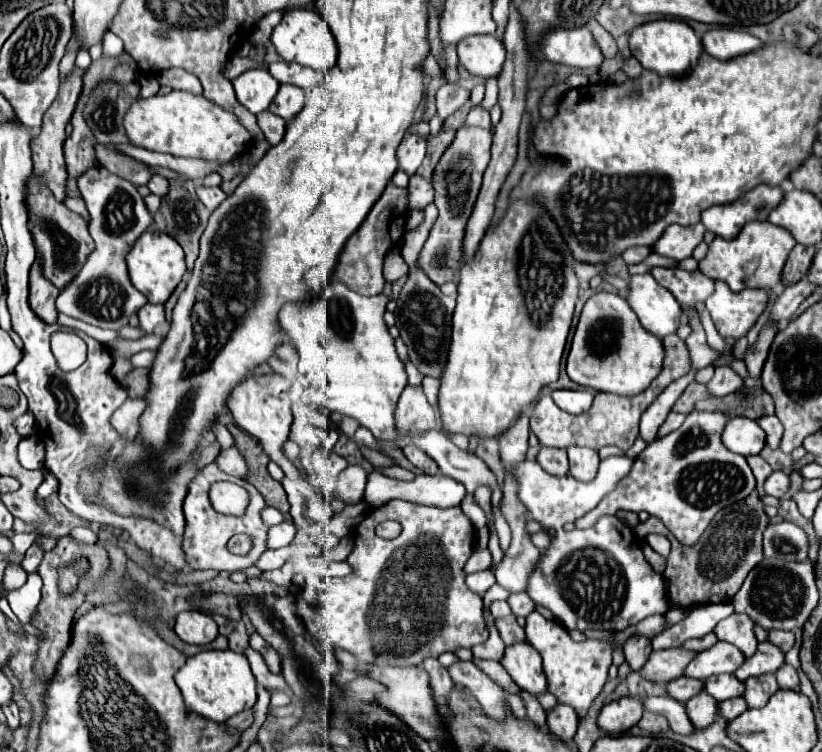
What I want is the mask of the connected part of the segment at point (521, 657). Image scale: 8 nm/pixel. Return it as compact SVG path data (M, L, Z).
M521 642L517 646L507 646L499 664L527 692L539 694L539 692L547 690L547 680L545 680L543 666L541 666L541 656L527 642Z

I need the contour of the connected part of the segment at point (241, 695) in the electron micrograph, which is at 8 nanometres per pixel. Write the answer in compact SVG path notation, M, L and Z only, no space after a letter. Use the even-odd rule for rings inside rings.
M205 650L189 656L181 670L177 670L175 684L183 694L185 706L213 722L225 722L227 718L253 708L257 702L255 676L251 674L249 662L243 654L233 650Z

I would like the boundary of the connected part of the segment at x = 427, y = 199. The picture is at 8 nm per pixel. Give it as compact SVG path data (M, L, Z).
M419 174L411 176L407 192L409 192L409 208L411 210L423 210L427 204L433 202L433 186L429 180L421 178Z

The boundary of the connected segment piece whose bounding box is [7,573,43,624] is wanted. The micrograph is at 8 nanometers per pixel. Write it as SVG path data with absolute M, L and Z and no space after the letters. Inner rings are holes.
M38 573L28 574L26 583L13 592L7 592L7 600L13 606L21 624L29 624L41 600L43 582Z

